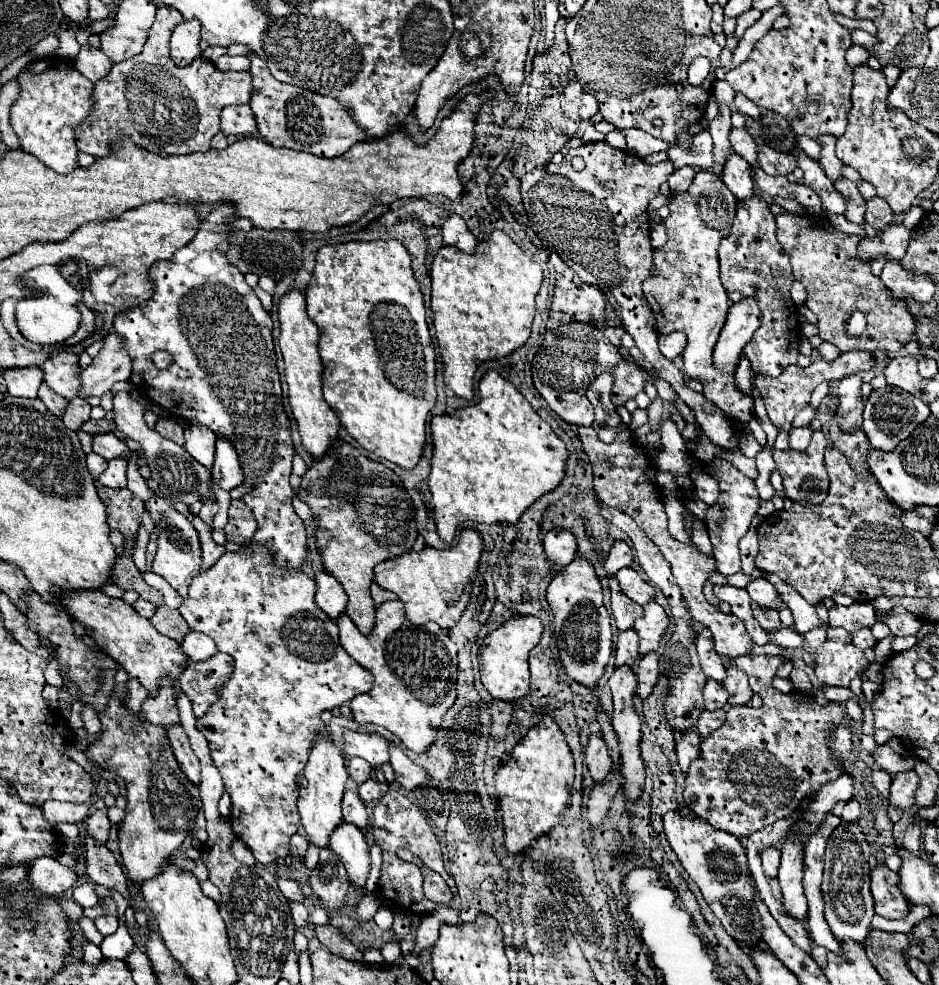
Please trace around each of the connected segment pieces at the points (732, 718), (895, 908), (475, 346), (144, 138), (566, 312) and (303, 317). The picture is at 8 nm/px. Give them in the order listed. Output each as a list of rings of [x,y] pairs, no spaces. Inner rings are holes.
[[[739,656],[735,664],[749,676],[751,690],[761,696],[763,706],[759,710],[751,706],[731,706],[727,718],[719,730],[701,742],[701,758],[691,762],[683,798],[695,816],[707,820],[713,828],[727,830],[735,836],[749,836],[767,824],[773,824],[791,814],[799,802],[817,792],[829,780],[835,780],[845,770],[845,762],[853,754],[853,732],[845,724],[845,710],[839,702],[825,706],[817,704],[811,694],[791,692],[781,694],[775,686],[775,672],[786,663],[783,656]]]
[[[885,864],[871,872],[871,894],[875,900],[875,912],[887,920],[901,920],[909,916],[909,904],[899,888],[899,874]]]
[[[501,230],[479,242],[475,254],[463,254],[453,246],[441,246],[431,264],[431,310],[435,336],[443,360],[445,384],[465,400],[473,398],[473,374],[483,360],[509,356],[515,348],[525,344],[531,334],[531,320],[535,314],[535,294],[543,280],[541,266],[525,256],[525,252]]]
[[[159,6],[141,54],[113,66],[105,78],[95,82],[95,118],[75,132],[81,152],[95,158],[107,156],[117,140],[123,138],[131,138],[137,146],[157,156],[207,152],[209,140],[219,132],[221,110],[227,104],[249,104],[249,72],[221,72],[205,58],[195,58],[185,68],[177,68],[171,62],[169,36],[181,20],[183,16],[175,8]]]
[[[555,252],[549,254],[549,262],[555,268],[557,282],[555,282],[555,292],[553,292],[553,300],[551,300],[547,328],[555,328],[555,326],[561,326],[561,324],[571,324],[571,322],[587,322],[587,324],[593,324],[593,326],[601,326],[601,324],[609,322],[609,316],[613,312],[607,310],[605,294],[597,286],[583,282]]]
[[[293,288],[279,300],[279,324],[281,324],[279,348],[285,360],[285,380],[289,384],[289,406],[297,420],[299,434],[301,434],[301,440],[307,452],[313,458],[321,458],[327,452],[327,448],[337,440],[337,432],[341,424],[321,394],[323,366],[321,366],[321,358],[317,352],[319,330],[313,324],[313,320],[307,316],[305,296],[301,290]]]

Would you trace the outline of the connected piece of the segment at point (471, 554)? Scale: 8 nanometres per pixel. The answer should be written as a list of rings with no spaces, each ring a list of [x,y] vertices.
[[[465,528],[461,532],[459,542],[449,550],[437,550],[431,546],[425,546],[421,552],[405,552],[399,558],[391,558],[387,562],[379,562],[375,566],[375,582],[397,594],[397,598],[403,602],[405,618],[413,624],[427,624],[429,620],[437,622],[441,628],[453,628],[457,620],[461,618],[469,594],[471,584],[477,576],[477,564],[483,550],[481,536]]]

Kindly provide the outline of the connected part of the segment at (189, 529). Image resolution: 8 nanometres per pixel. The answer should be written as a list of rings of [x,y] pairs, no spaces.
[[[153,496],[145,502],[145,510],[151,514],[155,526],[157,526],[157,554],[153,560],[153,572],[163,576],[183,598],[187,598],[187,588],[191,580],[199,574],[201,566],[201,548],[199,548],[199,536],[195,534],[195,528],[191,522],[175,510],[171,502],[167,502],[161,496]]]

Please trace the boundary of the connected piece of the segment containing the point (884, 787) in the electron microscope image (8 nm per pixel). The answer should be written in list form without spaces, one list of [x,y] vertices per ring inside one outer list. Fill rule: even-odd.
[[[883,770],[873,772],[873,786],[879,790],[879,794],[883,798],[887,798],[889,796],[889,786],[891,786],[891,776],[887,772],[883,772]]]

